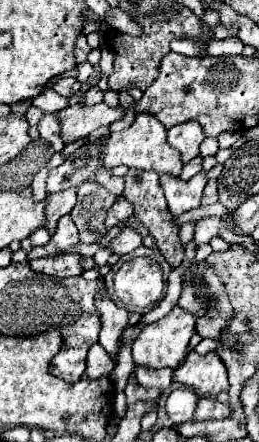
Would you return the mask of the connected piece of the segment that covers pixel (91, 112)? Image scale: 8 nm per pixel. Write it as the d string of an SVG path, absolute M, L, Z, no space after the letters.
M100 102L94 106L80 106L80 104L70 104L68 108L58 112L60 124L62 124L62 140L66 144L74 140L86 138L90 132L94 132L100 126L108 126L116 120L122 120L126 116L124 108L110 108L108 104Z

